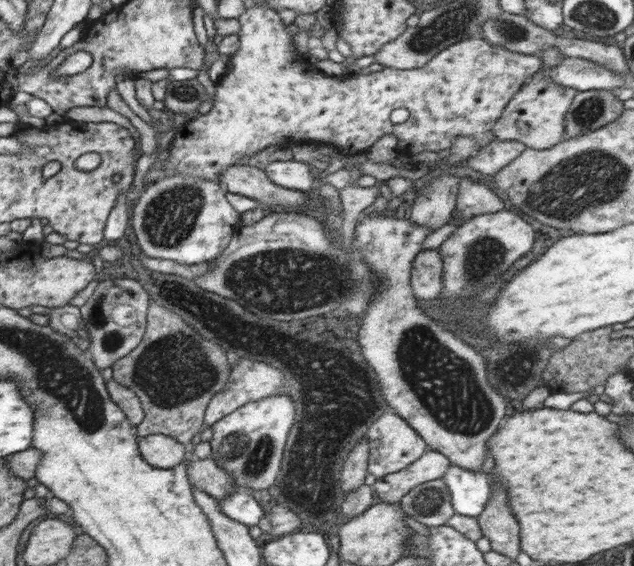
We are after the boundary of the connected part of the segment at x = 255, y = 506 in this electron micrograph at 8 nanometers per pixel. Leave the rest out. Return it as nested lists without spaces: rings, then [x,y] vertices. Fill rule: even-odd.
[[[235,491],[219,500],[221,513],[229,519],[245,524],[247,527],[258,525],[264,516],[263,509],[253,496]]]

